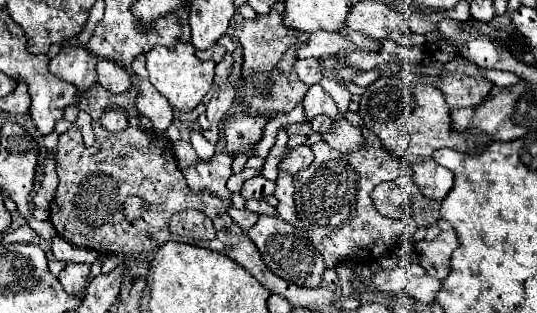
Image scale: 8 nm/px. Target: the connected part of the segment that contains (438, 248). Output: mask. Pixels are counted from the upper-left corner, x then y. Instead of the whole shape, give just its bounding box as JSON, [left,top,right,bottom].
[413,220,458,280]

